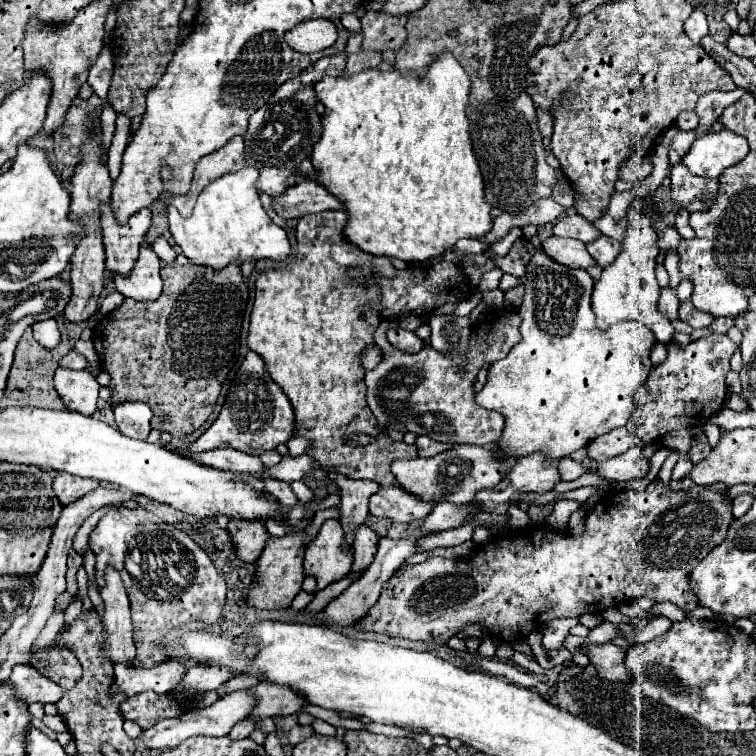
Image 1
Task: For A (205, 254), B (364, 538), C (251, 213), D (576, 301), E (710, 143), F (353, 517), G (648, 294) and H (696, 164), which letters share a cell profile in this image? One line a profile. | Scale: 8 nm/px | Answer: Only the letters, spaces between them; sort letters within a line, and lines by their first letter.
A C
B
D
E H
F
G

